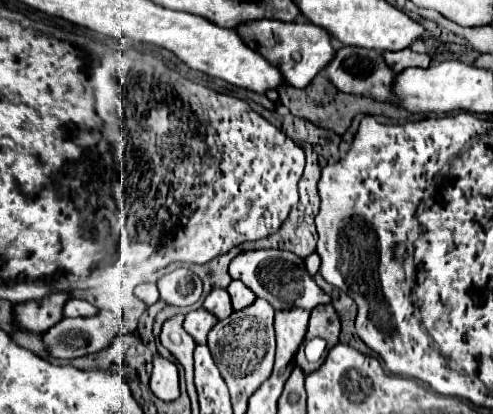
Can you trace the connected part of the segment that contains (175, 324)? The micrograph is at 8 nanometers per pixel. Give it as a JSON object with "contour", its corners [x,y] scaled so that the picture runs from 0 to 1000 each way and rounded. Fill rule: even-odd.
{"contour":[[[351,761],[331,780],[327,800],[327,833],[339,838],[351,862],[375,886],[375,911],[379,911],[379,940],[383,954],[391,954],[391,848],[396,848],[396,824],[379,800],[371,795],[371,761]]]}

